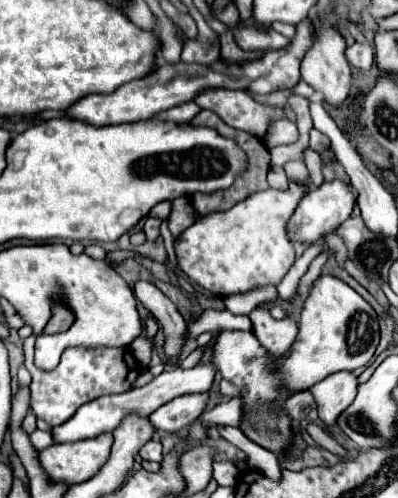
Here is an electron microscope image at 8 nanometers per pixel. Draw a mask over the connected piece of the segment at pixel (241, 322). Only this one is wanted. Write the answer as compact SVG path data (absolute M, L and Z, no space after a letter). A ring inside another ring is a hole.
M228 310L222 312L202 312L202 316L188 324L186 338L198 338L202 332L218 332L218 330L252 330L248 316L234 316Z

